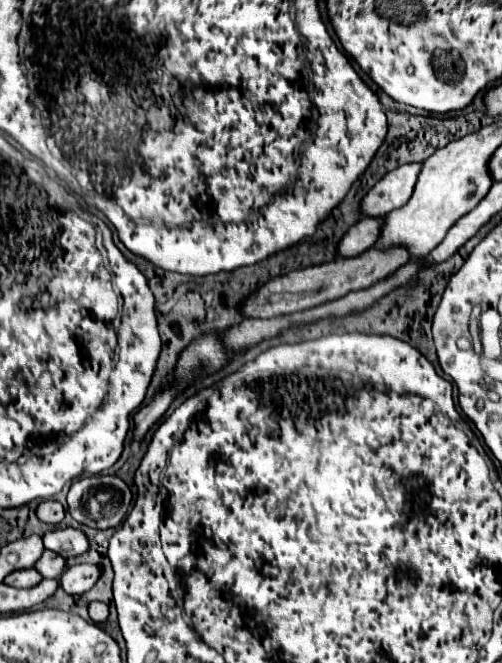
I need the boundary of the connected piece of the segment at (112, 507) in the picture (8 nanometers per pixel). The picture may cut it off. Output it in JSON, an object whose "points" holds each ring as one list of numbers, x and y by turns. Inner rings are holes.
{"points":[[91,476,91,478,77,480,73,482,67,494,67,510,71,518,77,520,79,524,85,524,89,528,99,528,99,530,119,526,129,510,129,504,131,504,131,490,117,476]]}

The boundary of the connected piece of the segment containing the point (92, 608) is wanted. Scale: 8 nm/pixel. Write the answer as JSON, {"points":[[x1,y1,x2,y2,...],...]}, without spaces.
{"points":[[91,602,89,604,89,618,93,622,103,622,103,620,107,620,107,616,109,616,107,604,103,604,103,602]]}

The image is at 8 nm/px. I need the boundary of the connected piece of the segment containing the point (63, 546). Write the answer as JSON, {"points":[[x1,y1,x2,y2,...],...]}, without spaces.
{"points":[[65,528,65,530,53,530,43,536,43,546,63,558,79,556,85,550,89,550,87,536,81,530]]}

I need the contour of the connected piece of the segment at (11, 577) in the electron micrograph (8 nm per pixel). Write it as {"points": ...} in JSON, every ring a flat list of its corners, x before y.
{"points":[[35,568,15,570,15,572,7,574,3,582,5,582,7,586,13,586,13,588,31,588,31,586,35,586,35,584,41,582,41,574,39,574]]}

